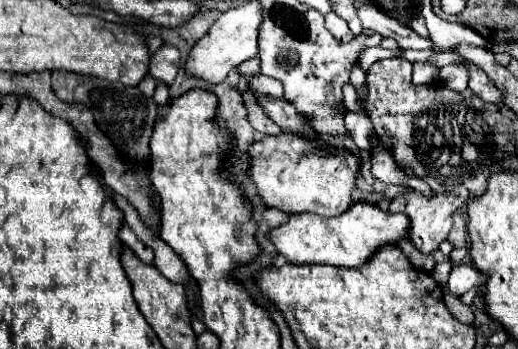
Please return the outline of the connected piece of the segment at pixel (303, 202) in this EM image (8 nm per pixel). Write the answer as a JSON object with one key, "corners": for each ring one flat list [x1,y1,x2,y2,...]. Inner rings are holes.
{"corners":[[281,133,253,143,249,161,251,179,255,181,267,207,281,209,289,215,315,213,321,217,335,217,353,205,359,161,349,149,341,145,317,147,317,143,309,143,309,139,301,139,299,135],[311,149,323,149,323,153]]}

